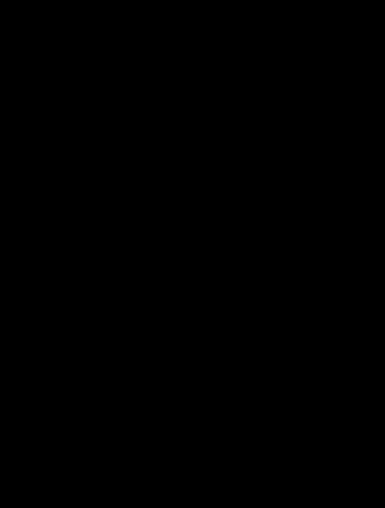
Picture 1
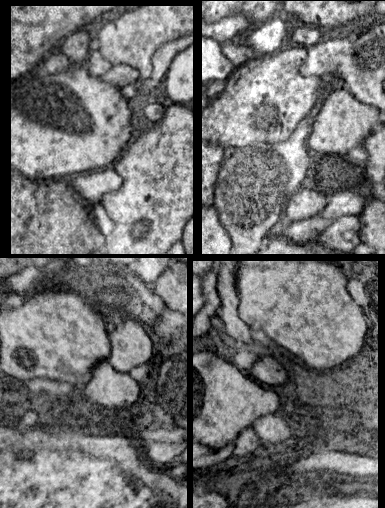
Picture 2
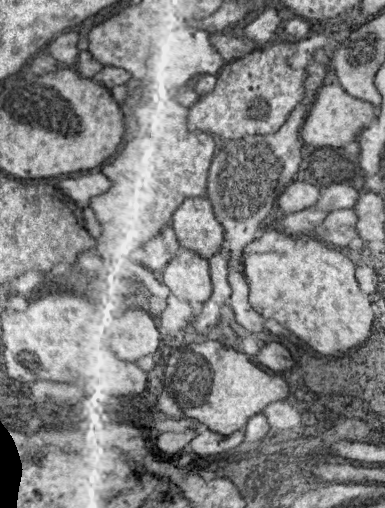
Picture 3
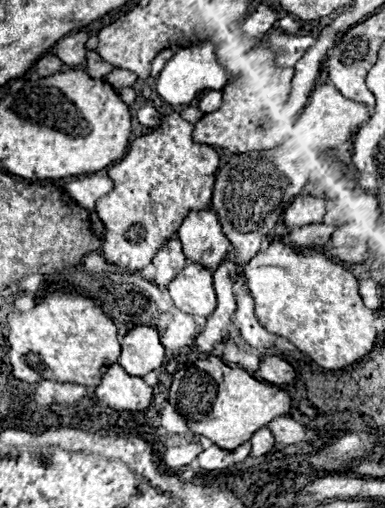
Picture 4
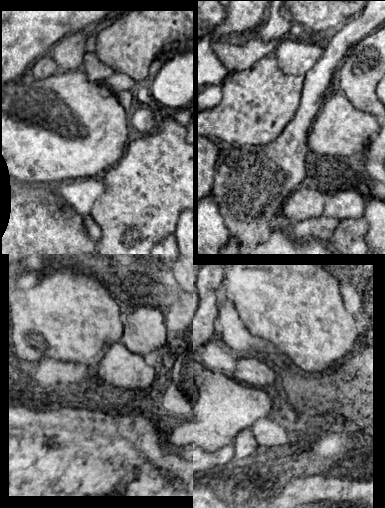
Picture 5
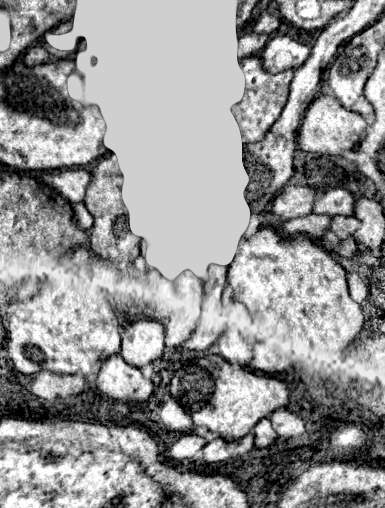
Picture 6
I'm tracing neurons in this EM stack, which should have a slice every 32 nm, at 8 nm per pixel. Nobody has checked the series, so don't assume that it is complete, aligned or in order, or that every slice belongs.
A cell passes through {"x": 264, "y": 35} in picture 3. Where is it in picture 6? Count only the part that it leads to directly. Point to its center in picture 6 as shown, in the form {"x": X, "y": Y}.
{"x": 268, "y": 24}

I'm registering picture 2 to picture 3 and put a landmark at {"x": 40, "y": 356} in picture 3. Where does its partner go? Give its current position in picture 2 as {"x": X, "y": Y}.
{"x": 35, "y": 352}

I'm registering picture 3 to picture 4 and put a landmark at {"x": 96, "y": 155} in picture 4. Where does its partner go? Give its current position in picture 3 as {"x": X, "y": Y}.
{"x": 89, "y": 154}

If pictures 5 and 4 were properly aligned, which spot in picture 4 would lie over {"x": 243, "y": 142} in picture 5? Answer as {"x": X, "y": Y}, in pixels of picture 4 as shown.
{"x": 244, "y": 149}

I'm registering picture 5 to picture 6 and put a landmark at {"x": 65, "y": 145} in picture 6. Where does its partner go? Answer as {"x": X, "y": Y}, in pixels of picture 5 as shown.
{"x": 73, "y": 157}

